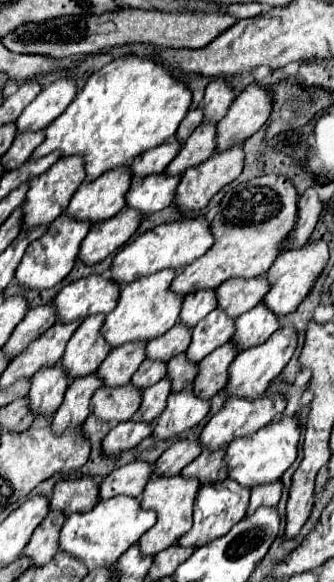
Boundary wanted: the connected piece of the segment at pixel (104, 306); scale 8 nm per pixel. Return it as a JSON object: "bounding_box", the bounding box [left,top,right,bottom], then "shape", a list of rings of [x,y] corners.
{"bounding_box":[53,275,121,321],"shape":[[[89,275],[75,283],[69,283],[53,299],[59,321],[85,319],[95,313],[111,313],[117,307],[121,283],[103,277]]]}

